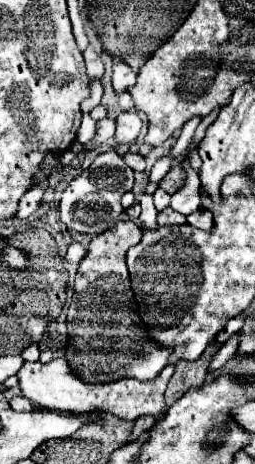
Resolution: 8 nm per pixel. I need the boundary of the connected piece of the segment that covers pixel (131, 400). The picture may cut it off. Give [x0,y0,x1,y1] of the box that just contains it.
[17,357,175,419]

